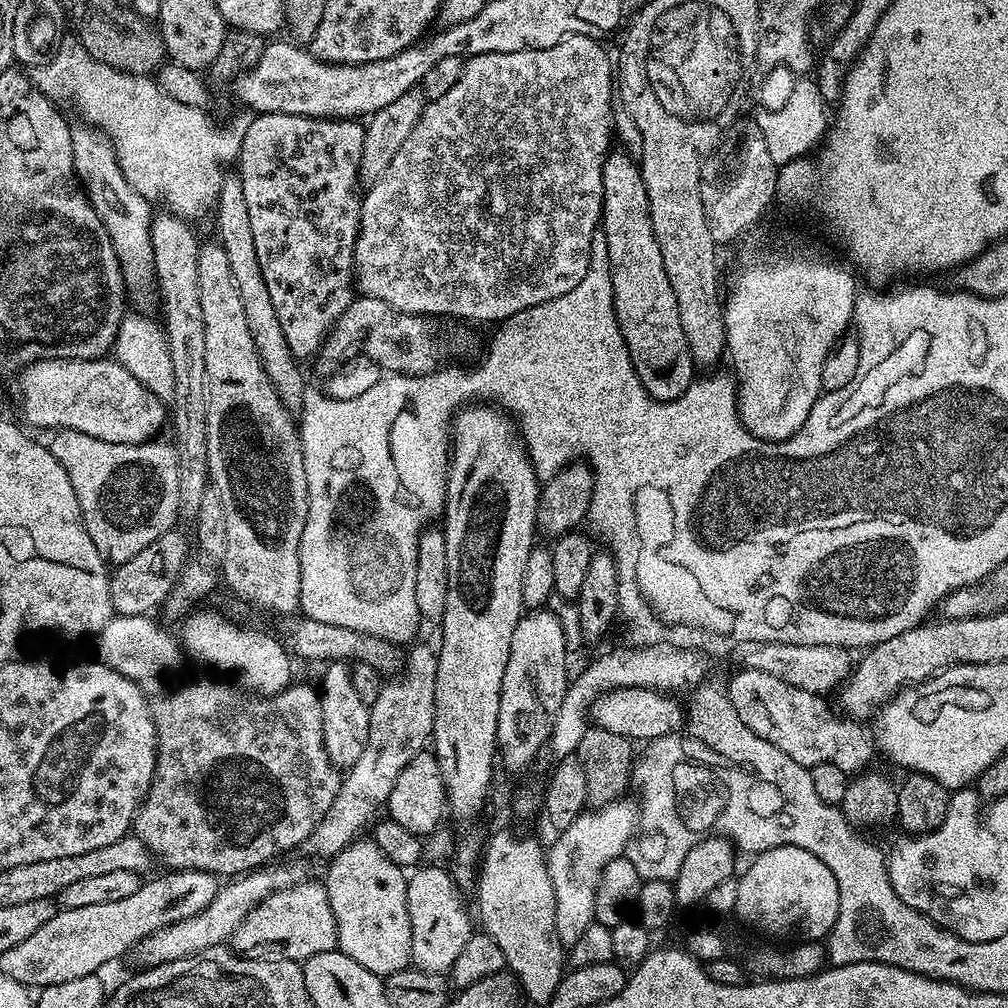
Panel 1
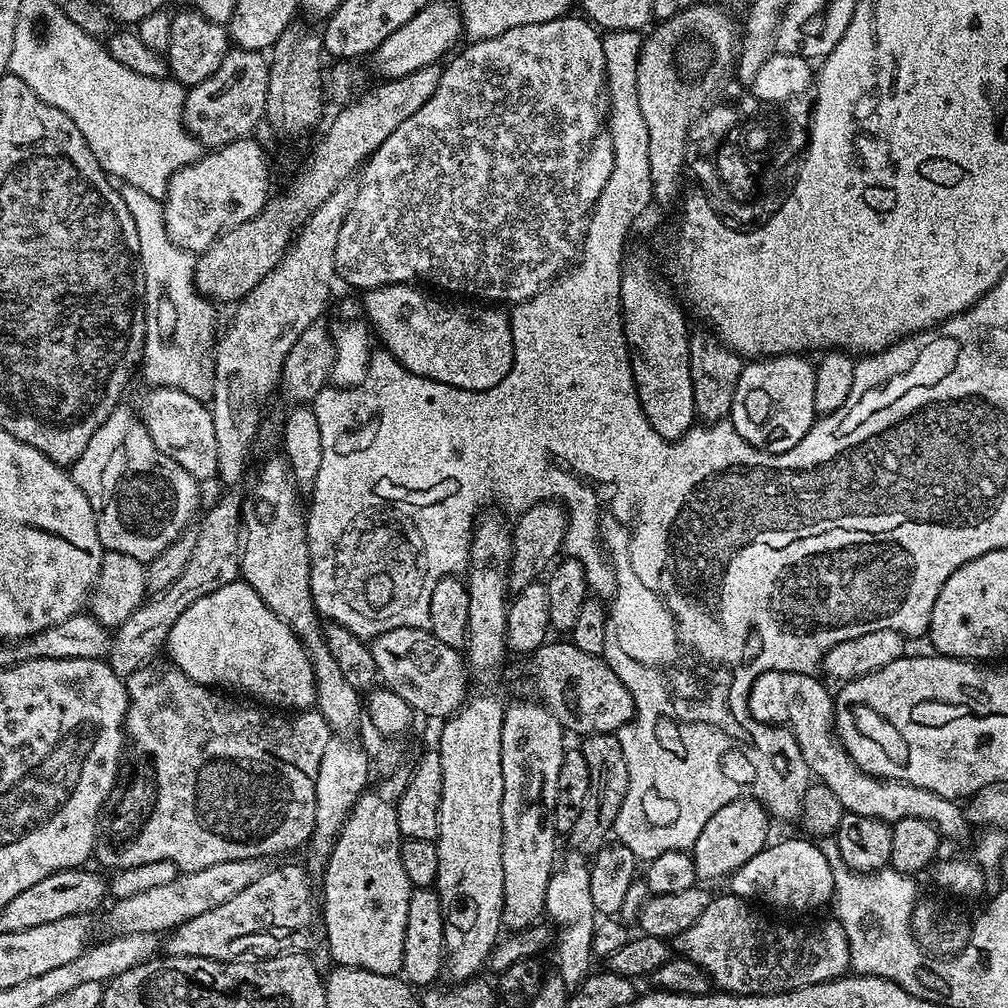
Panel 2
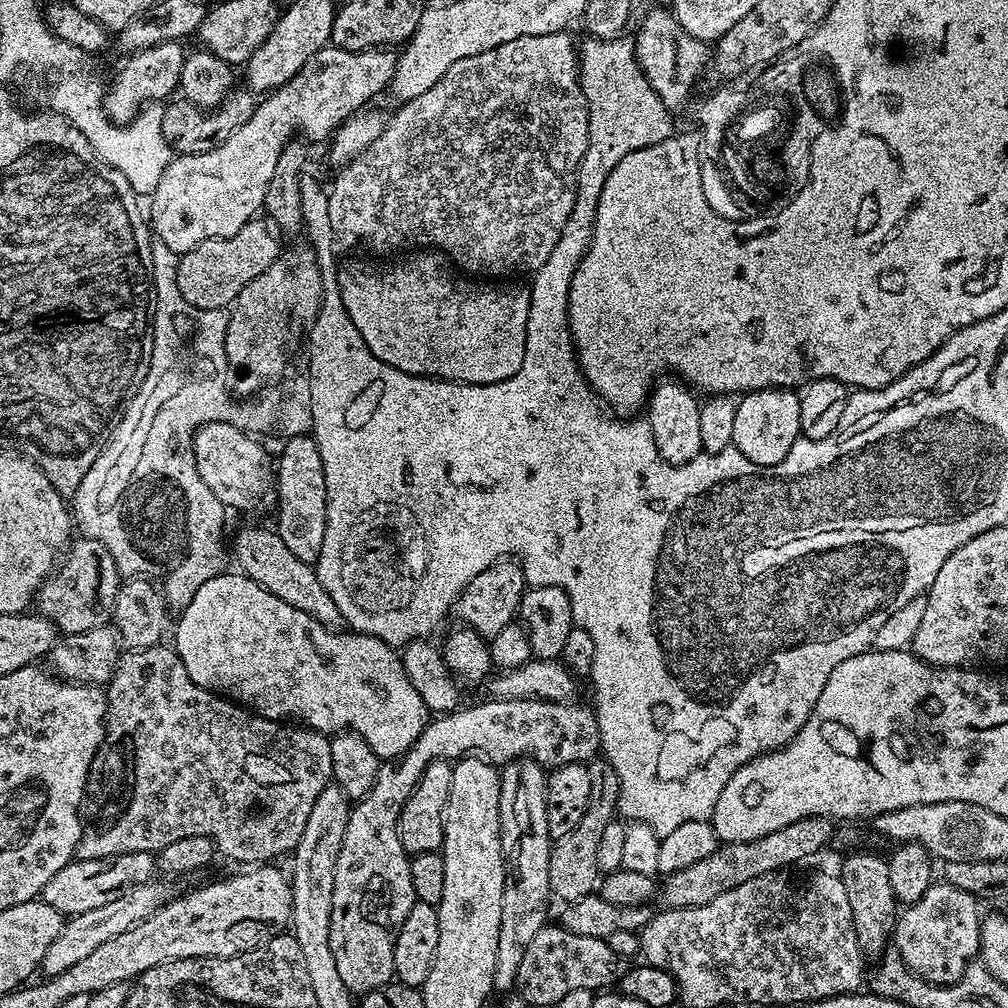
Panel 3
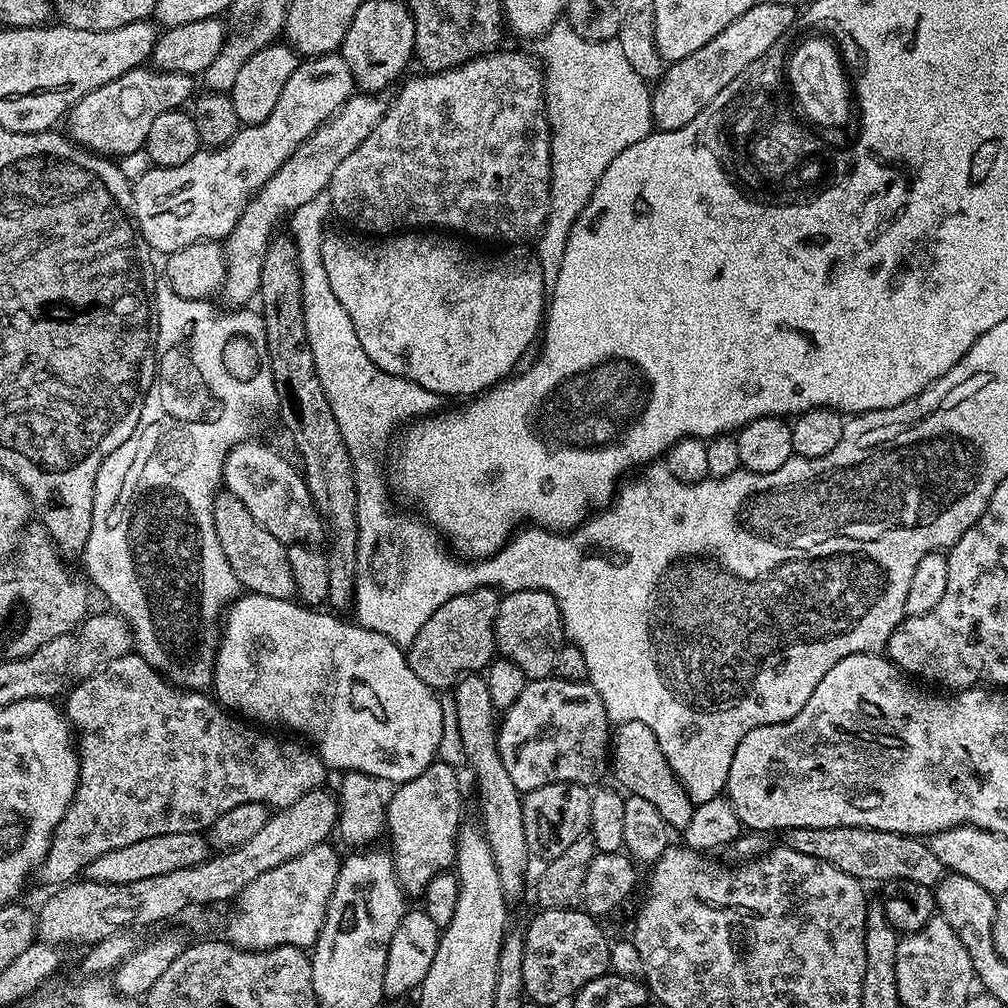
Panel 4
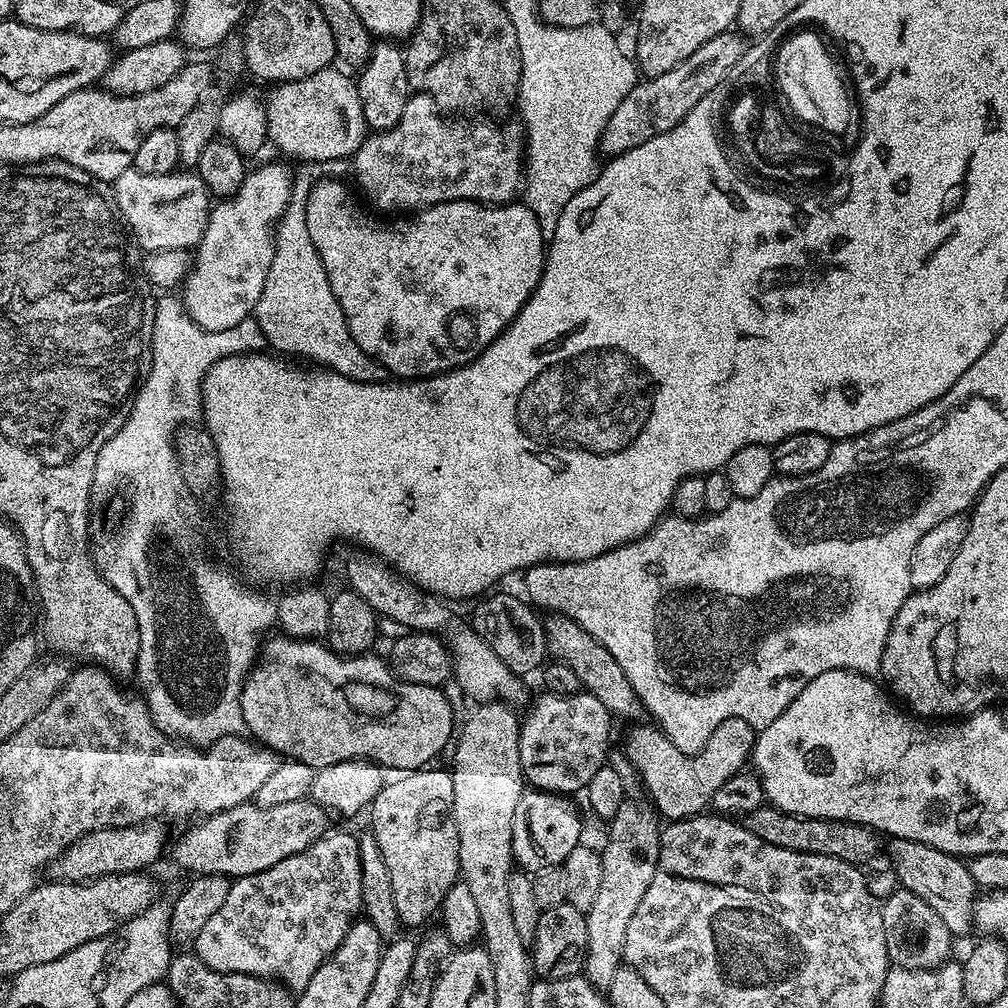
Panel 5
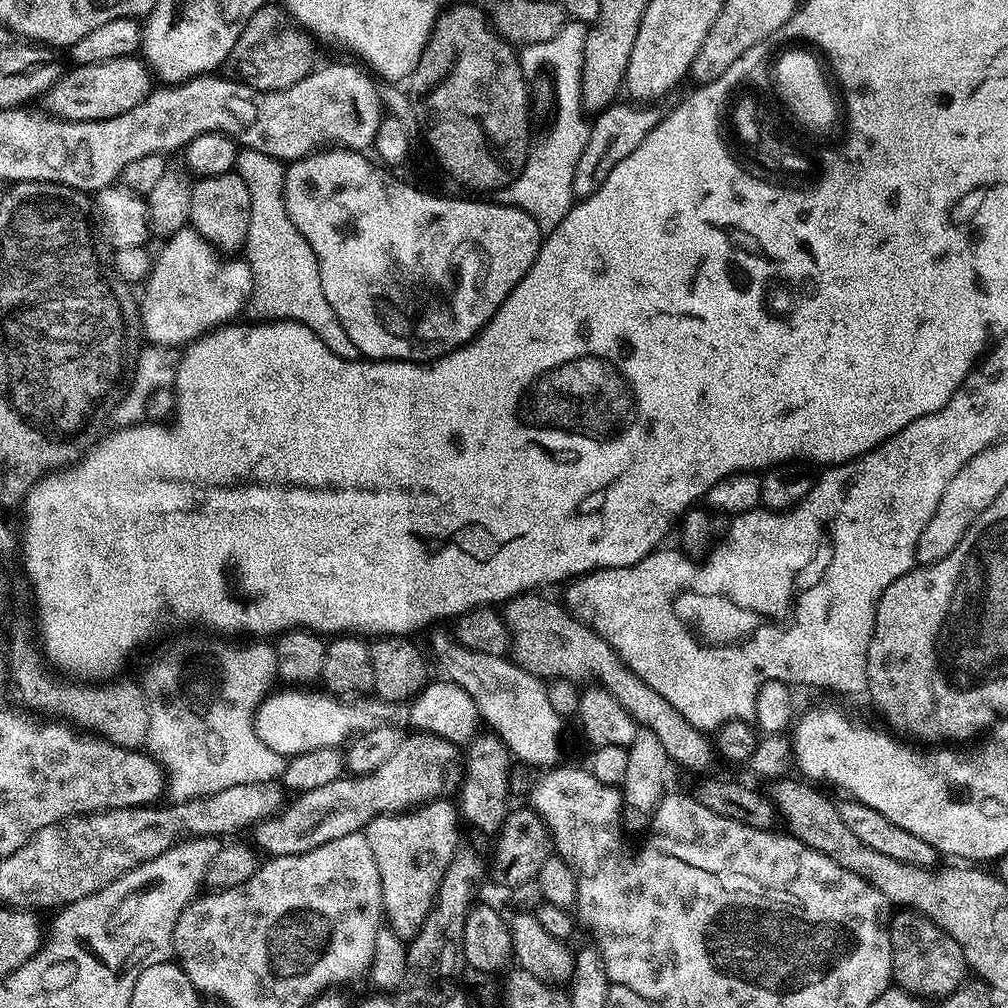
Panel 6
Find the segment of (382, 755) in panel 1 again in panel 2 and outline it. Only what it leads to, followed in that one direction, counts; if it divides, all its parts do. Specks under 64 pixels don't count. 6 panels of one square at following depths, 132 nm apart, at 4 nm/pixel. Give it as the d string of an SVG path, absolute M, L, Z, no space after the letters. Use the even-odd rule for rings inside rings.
M237 858L234 862L206 866L206 870L180 872L174 882L166 882L166 886L154 886L143 894L134 894L134 898L116 900L108 912L108 924L118 936L143 932L167 933L190 918L198 918L198 914L206 914L206 910L214 910L214 906L222 906L222 902L230 902L230 898L234 898L234 894L242 894L250 882L258 882L265 871L265 858Z

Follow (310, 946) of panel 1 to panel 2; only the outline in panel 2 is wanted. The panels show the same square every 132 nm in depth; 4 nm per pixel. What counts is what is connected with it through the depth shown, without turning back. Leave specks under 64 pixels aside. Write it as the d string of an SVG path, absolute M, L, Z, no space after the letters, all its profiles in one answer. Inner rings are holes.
M284 864L281 868L269 867L258 878L258 882L250 882L242 894L234 894L230 902L222 902L222 906L214 906L214 910L206 910L206 914L198 914L198 918L190 918L167 933L163 951L170 956L197 956L211 960L227 960L235 962L241 958L267 958L278 956L282 952L307 953L312 944L312 931L318 928L318 904L312 901L312 884L307 871L296 864Z

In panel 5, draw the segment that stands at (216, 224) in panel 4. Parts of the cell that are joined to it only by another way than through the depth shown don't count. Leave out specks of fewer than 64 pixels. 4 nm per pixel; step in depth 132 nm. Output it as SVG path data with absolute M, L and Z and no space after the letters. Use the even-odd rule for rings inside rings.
M130 167L118 174L114 191L118 210L131 239L145 253L175 248L188 250L199 244L214 204L204 179L188 170L177 170L163 176L142 174L137 168Z

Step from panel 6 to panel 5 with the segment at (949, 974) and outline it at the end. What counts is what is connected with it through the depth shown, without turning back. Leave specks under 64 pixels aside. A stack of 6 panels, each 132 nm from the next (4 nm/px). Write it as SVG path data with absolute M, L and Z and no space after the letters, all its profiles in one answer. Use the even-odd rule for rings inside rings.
M897 887L880 904L882 931L886 934L886 954L897 968L906 970L930 970L939 964L949 963L954 937L946 930L946 922L910 890Z

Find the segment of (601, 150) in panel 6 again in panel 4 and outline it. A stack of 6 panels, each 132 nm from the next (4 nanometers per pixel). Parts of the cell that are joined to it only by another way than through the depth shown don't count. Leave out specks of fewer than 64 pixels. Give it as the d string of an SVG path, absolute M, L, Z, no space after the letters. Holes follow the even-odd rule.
M758 2L742 18L734 18L718 38L710 38L702 50L694 50L694 54L686 54L686 58L671 61L663 69L663 75L655 81L651 89L652 123L661 132L673 132L702 115L704 108L710 102L720 100L722 90L738 78L738 74L745 72L750 62L758 62L774 42L778 42L780 35L796 20L797 9L788 4L764 4Z

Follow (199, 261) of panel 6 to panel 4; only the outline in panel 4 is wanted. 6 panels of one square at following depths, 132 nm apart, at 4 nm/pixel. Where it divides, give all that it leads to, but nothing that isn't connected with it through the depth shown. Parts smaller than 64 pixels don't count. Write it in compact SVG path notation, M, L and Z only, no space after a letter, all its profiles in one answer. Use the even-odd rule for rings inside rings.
M354 94L344 105L336 111L331 118L319 128L290 158L279 168L258 190L258 194L246 206L246 210L240 215L240 220L230 230L230 234L224 237L222 247L224 261L226 262L226 274L224 275L224 287L222 297L228 306L244 306L257 299L260 291L260 279L262 278L262 262L266 262L266 250L270 246L272 237L277 235L280 219L291 217L298 206L310 202L314 194L322 194L326 191L332 180L334 170L338 170L338 162L354 154L362 142L382 122L386 107L385 97L380 94Z

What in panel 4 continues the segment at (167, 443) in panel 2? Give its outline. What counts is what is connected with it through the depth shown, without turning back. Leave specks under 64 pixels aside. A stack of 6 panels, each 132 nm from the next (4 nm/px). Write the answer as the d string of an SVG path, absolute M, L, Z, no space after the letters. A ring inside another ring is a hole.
M256 438L235 444L224 459L223 487L242 500L250 515L284 545L320 542L325 539L326 521L310 498L303 475L297 465L272 448L259 444Z

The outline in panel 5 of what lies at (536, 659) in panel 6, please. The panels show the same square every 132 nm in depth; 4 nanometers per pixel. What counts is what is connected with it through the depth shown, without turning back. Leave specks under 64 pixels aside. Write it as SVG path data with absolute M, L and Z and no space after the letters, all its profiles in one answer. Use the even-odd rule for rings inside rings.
M559 614L549 615L544 620L544 633L548 643L548 656L553 661L568 664L570 670L578 674L583 691L594 694L594 698L598 698L598 702L602 702L602 706L606 706L613 717L620 719L621 716L624 720L630 720L628 722L641 719L639 716L640 712L642 716L642 705L636 691L630 686L622 666L614 662L614 654L610 654L610 650L602 646L602 642L586 634L586 630L582 630L582 626L578 626L578 622L574 622L569 616Z

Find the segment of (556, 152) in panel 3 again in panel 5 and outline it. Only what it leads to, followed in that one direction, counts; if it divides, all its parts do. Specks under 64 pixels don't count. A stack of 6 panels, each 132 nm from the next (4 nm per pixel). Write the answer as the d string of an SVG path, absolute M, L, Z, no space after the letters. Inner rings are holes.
M412 94L406 102L406 110L402 110L398 126L385 132L372 132L360 143L360 149L350 160L352 172L356 175L357 186L368 195L369 202L378 211L404 214L451 200L474 200L478 204L503 206L513 203L519 192L521 195L526 180L526 133L523 127L519 123L462 124L452 119L456 118L445 115L429 96Z

